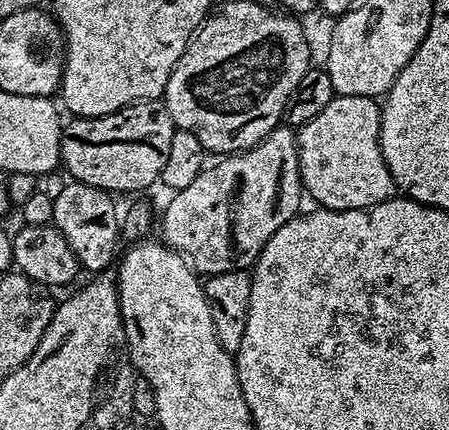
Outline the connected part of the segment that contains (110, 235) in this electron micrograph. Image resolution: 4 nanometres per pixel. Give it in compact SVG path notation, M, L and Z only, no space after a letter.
M67 182L60 192L54 193L53 218L51 224L62 234L65 242L79 260L79 267L84 273L99 274L117 260L115 247L121 244L121 212L115 209L116 197L97 186Z

